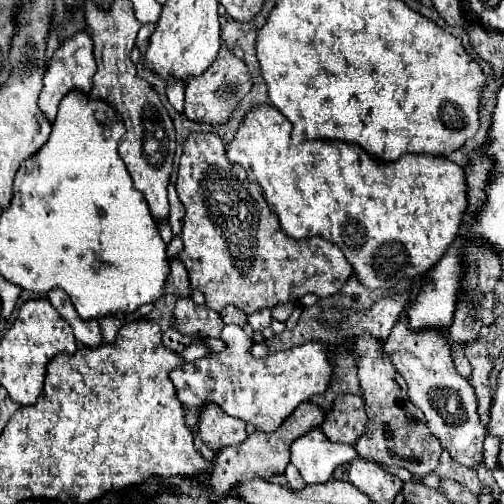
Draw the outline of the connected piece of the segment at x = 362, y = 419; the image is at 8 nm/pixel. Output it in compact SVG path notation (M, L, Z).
M340 396L336 398L332 410L324 420L324 434L330 442L354 444L366 426L366 410L364 400L360 396Z

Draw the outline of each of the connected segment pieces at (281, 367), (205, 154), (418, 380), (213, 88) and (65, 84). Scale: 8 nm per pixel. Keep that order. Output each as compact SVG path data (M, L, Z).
M226 324L220 332L220 340L226 348L218 354L208 354L194 362L184 362L168 376L174 382L176 396L184 406L186 428L198 434L198 418L204 404L216 404L226 414L252 424L260 432L274 432L302 402L328 388L332 362L328 360L328 344L306 342L302 346L274 352L266 358L254 358L250 354L252 340L244 338L244 330L234 324Z
M194 132L184 142L176 190L180 202L186 208L182 228L184 250L180 252L180 262L188 270L192 288L200 290L206 298L206 306L216 312L232 304L238 310L252 314L262 308L274 308L278 302L298 302L306 294L316 294L318 298L332 296L352 276L352 268L338 246L330 244L328 240L322 240L320 236L292 240L282 234L276 214L262 198L258 184L248 182L246 170L226 160L226 144L220 136L212 132Z
M402 318L390 332L382 352L392 360L392 366L404 376L408 382L408 398L414 406L418 406L428 422L430 432L440 440L442 448L450 452L450 456L468 468L478 468L484 464L482 460L482 442L486 438L486 428L478 418L478 404L474 396L474 388L466 378L462 378L450 356L450 342L438 330L422 330L412 332Z
M222 44L218 58L210 64L210 68L194 78L186 80L186 98L184 98L184 114L202 124L226 124L232 116L232 112L238 108L240 100L250 92L252 78L246 68L246 64L236 58L226 44Z
M78 32L74 38L66 40L66 44L62 44L62 48L56 50L52 62L50 62L50 68L44 76L44 88L40 92L40 98L38 98L38 108L40 112L44 114L44 118L54 124L54 118L56 118L56 110L58 110L58 104L60 100L72 92L72 90L80 90L80 92L90 92L92 88L92 76L96 72L96 64L94 64L94 50L92 50L92 40L90 40L90 34L88 32Z

